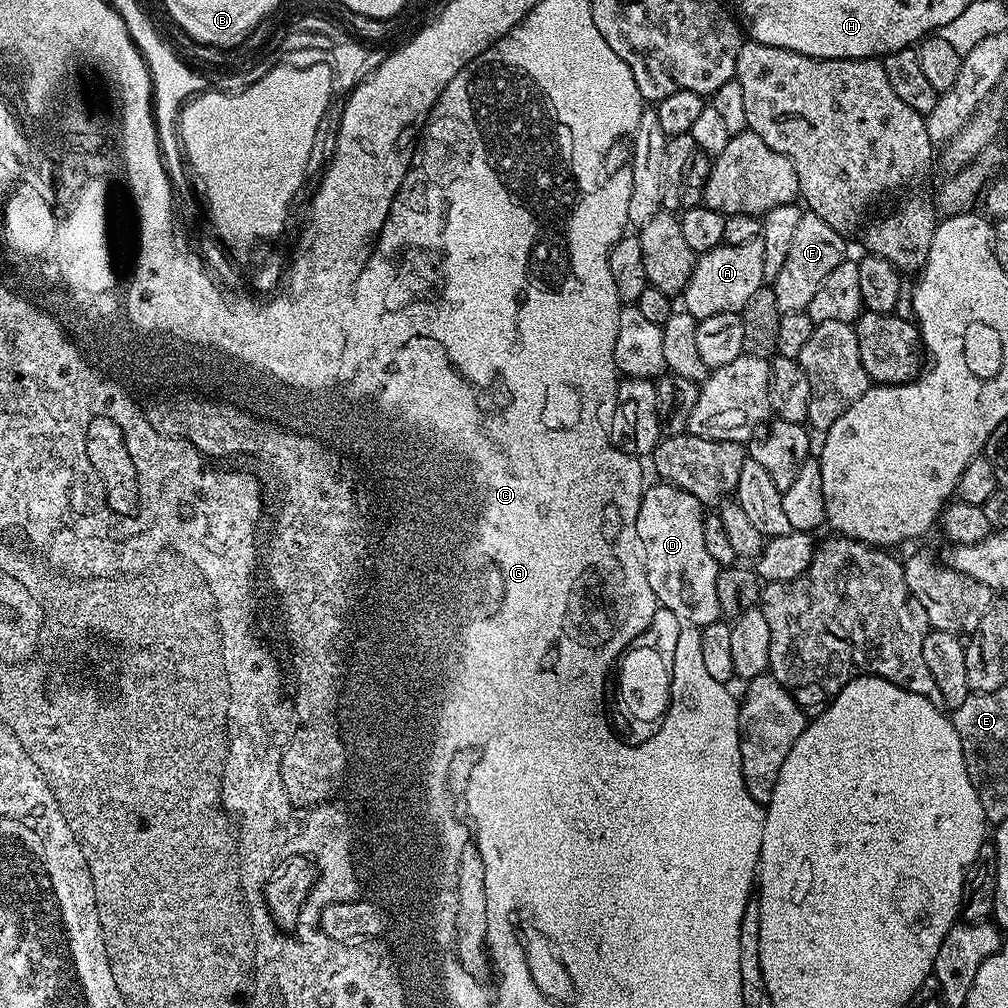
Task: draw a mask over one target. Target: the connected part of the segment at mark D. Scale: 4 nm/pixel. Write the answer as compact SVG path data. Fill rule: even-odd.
M656 482L656 485L645 487L644 496L640 500L640 509L636 519L636 538L644 557L644 569L648 572L648 581L656 595L656 603L661 609L673 612L685 625L702 629L707 624L721 619L722 613L718 606L718 586L716 574L718 565L706 551L706 538L702 535L705 505L700 503L694 494L676 488L672 484Z

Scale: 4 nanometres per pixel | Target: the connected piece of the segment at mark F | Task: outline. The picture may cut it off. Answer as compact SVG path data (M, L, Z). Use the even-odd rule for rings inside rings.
M805 211L798 218L786 262L782 262L782 270L778 270L776 279L770 284L780 313L803 312L810 306L810 298L814 298L818 286L822 286L822 278L826 278L826 274L830 274L830 270L834 270L834 266L846 258L844 240L840 235L837 228L822 222L818 214Z

